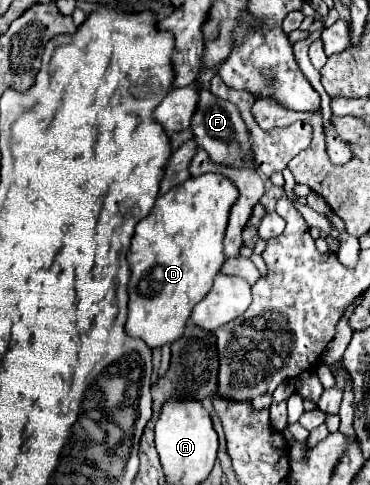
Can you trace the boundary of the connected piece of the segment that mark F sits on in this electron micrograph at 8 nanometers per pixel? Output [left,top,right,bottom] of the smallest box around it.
[191,86,253,166]

